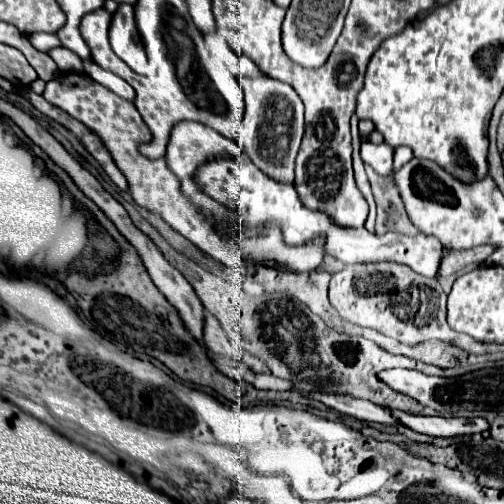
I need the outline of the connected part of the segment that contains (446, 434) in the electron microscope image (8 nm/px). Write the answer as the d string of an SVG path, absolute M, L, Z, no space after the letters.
M402 410L392 412L404 426L414 432L422 432L436 438L454 438L466 434L482 434L490 428L484 418L440 418L440 416L416 416Z

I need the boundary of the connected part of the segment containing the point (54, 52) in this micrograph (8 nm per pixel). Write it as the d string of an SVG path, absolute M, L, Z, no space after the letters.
M58 46L58 48L48 50L48 54L50 54L50 58L54 58L56 66L58 66L62 72L76 72L76 70L82 70L82 60L80 60L80 56L74 54L74 52L68 50L68 48Z

